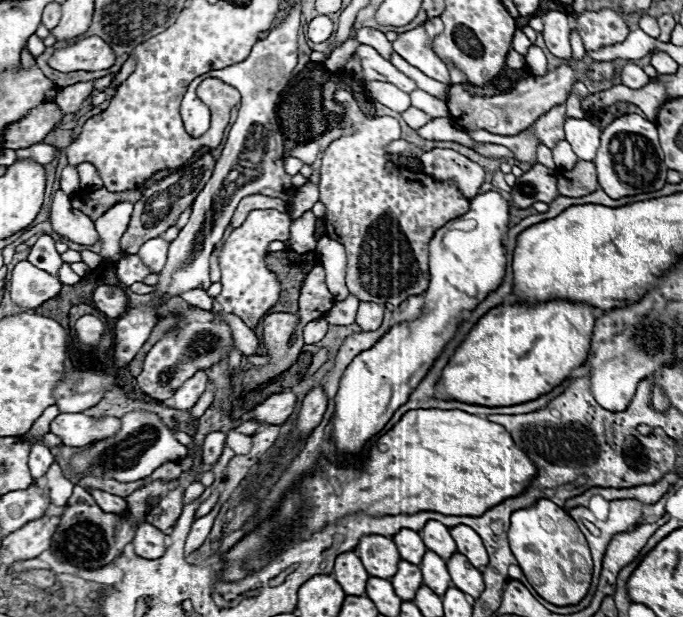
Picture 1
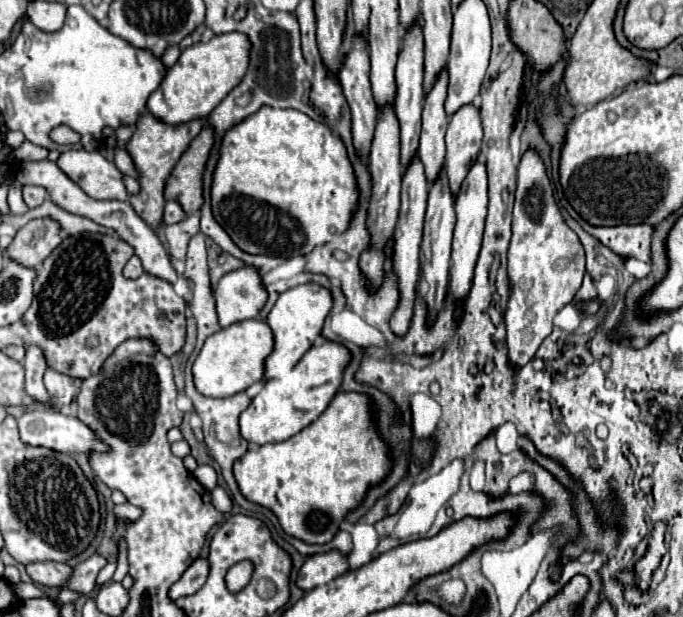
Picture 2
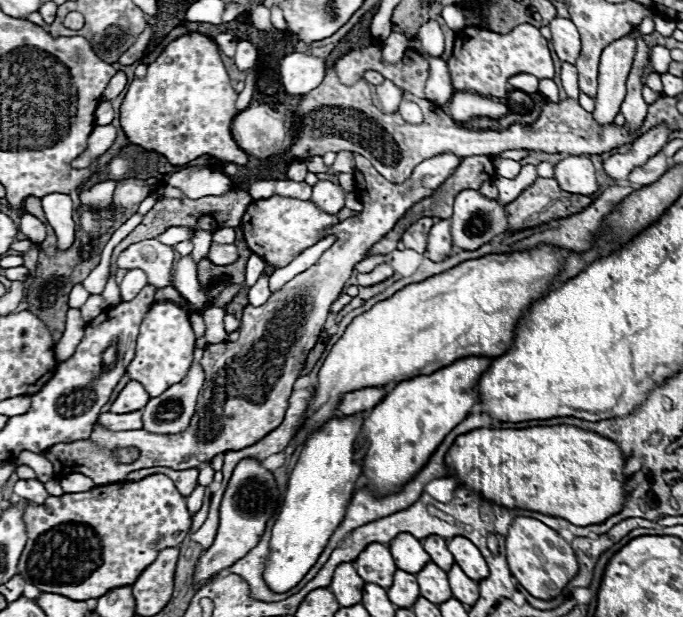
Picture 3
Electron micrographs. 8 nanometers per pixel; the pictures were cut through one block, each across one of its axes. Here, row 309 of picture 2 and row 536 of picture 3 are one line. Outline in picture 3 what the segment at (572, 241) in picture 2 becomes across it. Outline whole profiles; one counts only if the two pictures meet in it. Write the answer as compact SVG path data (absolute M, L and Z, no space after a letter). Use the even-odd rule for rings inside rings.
M518 516L506 536L506 556L514 578L540 600L556 598L564 586L578 574L578 558L570 546L556 530L548 528L540 520Z

